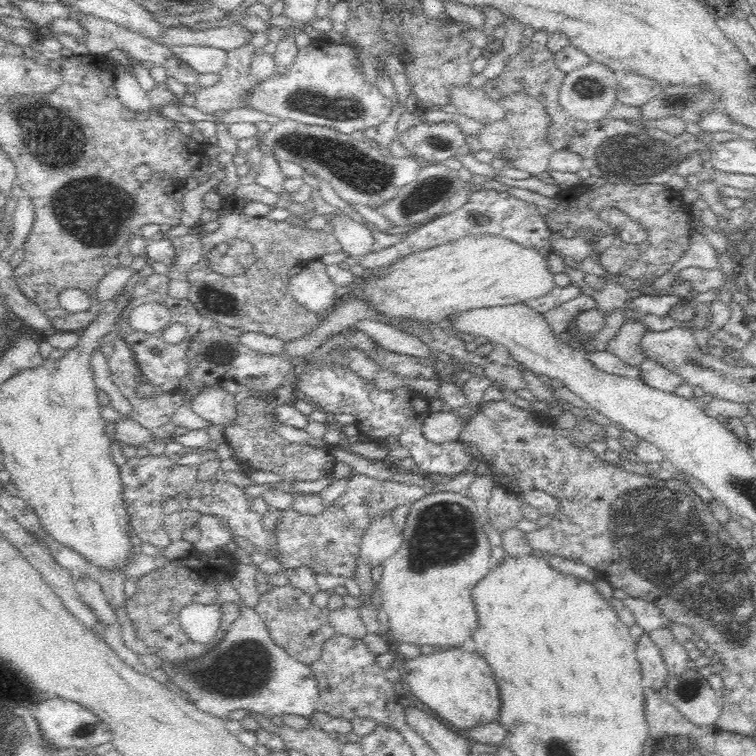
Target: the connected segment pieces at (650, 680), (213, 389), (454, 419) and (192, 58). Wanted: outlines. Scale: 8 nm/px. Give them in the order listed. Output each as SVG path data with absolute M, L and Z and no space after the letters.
M646 632L636 643L636 656L640 663L641 679L644 688L662 692L669 672L665 667L660 649Z
M204 386L193 398L191 409L202 420L216 426L228 426L237 416L235 396L219 386Z
M444 409L432 412L423 420L422 432L428 442L442 444L458 441L458 436L464 428L466 419L456 411Z
M174 46L169 49L198 74L219 74L226 66L227 51L213 46Z

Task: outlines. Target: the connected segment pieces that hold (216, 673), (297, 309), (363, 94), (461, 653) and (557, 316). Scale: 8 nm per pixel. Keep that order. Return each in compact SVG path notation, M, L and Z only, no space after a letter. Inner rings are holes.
M241 604L239 611L239 617L231 624L223 638L219 638L212 650L175 667L164 665L162 672L166 672L171 677L170 682L174 682L182 692L188 694L188 700L194 703L196 708L208 712L212 716L227 720L231 718L234 710L252 712L242 719L242 730L254 733L259 730L259 724L255 721L254 714L262 714L266 718L284 714L310 717L315 712L319 699L318 681L312 669L303 662L292 658L283 648L276 646L276 643L270 638L266 625L252 607Z
M229 212L226 215L220 215L217 219L218 229L211 233L203 233L201 241L203 242L204 256L200 262L194 264L188 271L188 292L187 300L196 308L196 311L208 322L220 323L224 327L229 327L232 332L246 333L258 332L270 337L278 338L285 344L298 338L306 337L311 331L314 331L322 322L322 317L304 306L297 304L294 298L289 294L290 276L288 272L297 265L305 265L314 260L321 259L326 255L333 255L341 252L341 244L335 237L335 234L328 228L306 229L305 226L293 225L291 218L284 221L272 221L266 217L250 217L245 213ZM228 238L244 239L257 246L257 260L244 272L236 276L224 276L210 270L208 267L208 258L206 256L210 250L214 250L217 244L223 243Z
M343 43L326 44L326 50L308 45L298 49L292 68L284 76L275 73L256 84L250 96L244 98L244 106L281 120L318 125L344 134L380 126L391 113L393 101L384 97L376 84L366 82L357 62L354 51Z
M462 647L438 649L430 654L420 654L417 657L404 660L401 676L402 683L406 686L406 692L410 692L409 698L415 699L424 709L434 710L437 718L456 732L467 735L474 726L488 724L497 721L500 710L499 688L486 660L478 652L467 652Z
M582 295L570 300L544 314L546 323L554 335L568 331L574 320L585 311L596 310L596 301L590 296Z

